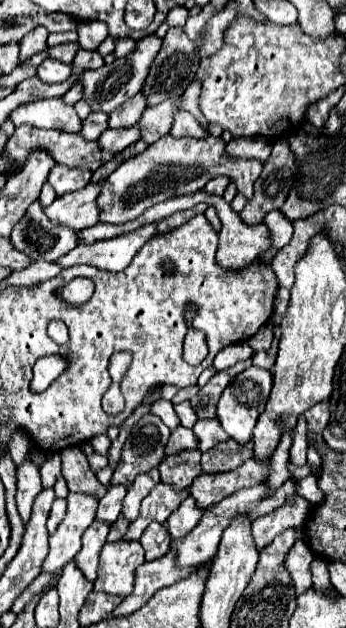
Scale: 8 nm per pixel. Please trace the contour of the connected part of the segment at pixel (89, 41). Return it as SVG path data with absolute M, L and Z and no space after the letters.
M84 21L78 25L80 47L96 51L96 47L108 37L108 25L104 21Z

